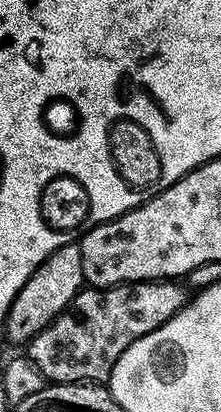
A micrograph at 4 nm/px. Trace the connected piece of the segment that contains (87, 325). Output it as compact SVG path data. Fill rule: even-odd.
M176 279L132 281L109 289L85 287L72 302L26 345L26 356L42 371L45 382L58 385L104 383L122 355L142 335L150 335L188 304L190 293Z

